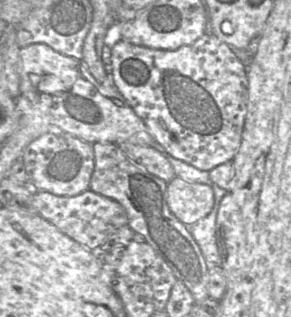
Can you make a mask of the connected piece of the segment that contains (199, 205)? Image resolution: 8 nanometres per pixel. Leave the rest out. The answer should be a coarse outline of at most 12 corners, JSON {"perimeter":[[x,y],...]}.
{"perimeter":[[174,177],[166,203],[190,226],[211,212],[209,185]]}

